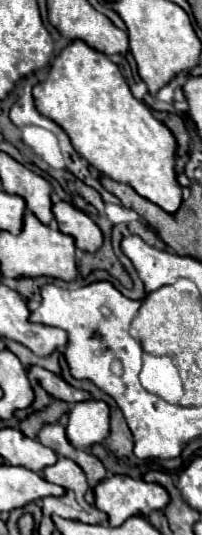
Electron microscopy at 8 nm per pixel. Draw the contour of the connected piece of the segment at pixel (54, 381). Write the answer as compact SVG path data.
M31 367L29 369L29 377L31 379L37 379L41 383L41 387L53 397L53 399L59 399L59 401L67 401L67 403L77 403L77 401L85 401L85 399L91 399L91 395L87 391L81 391L81 389L75 389L71 387L69 383L65 383L59 375L43 369L43 367Z

